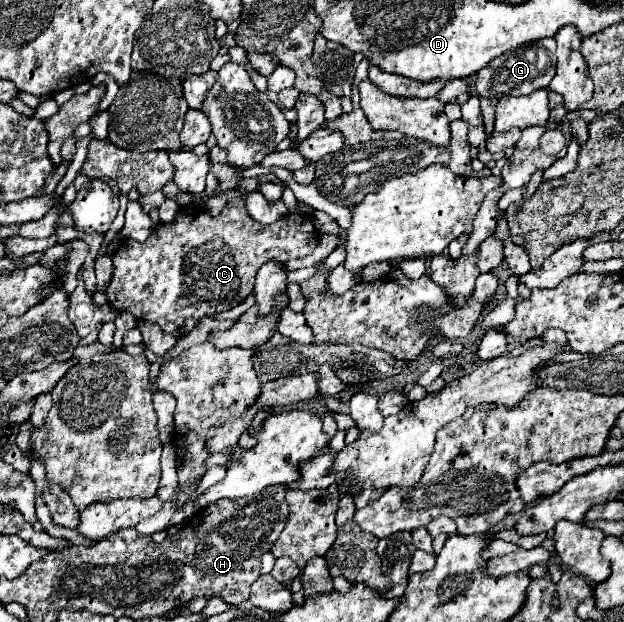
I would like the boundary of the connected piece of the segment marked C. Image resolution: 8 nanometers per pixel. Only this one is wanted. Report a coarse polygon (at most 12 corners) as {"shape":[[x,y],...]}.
{"shape":[[243,198],[123,238],[117,312],[185,336],[241,304],[269,262],[317,246],[313,218],[265,226]]}

